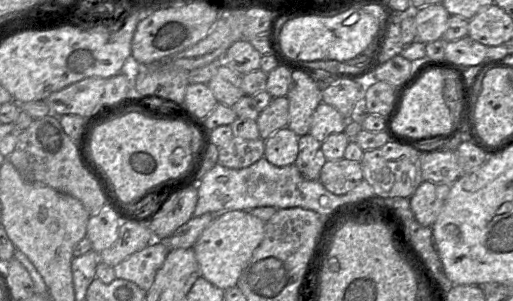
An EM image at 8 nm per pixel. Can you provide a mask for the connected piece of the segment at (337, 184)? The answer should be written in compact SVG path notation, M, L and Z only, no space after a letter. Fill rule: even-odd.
M342 158L325 162L319 182L330 193L342 196L351 192L363 179L361 163Z

